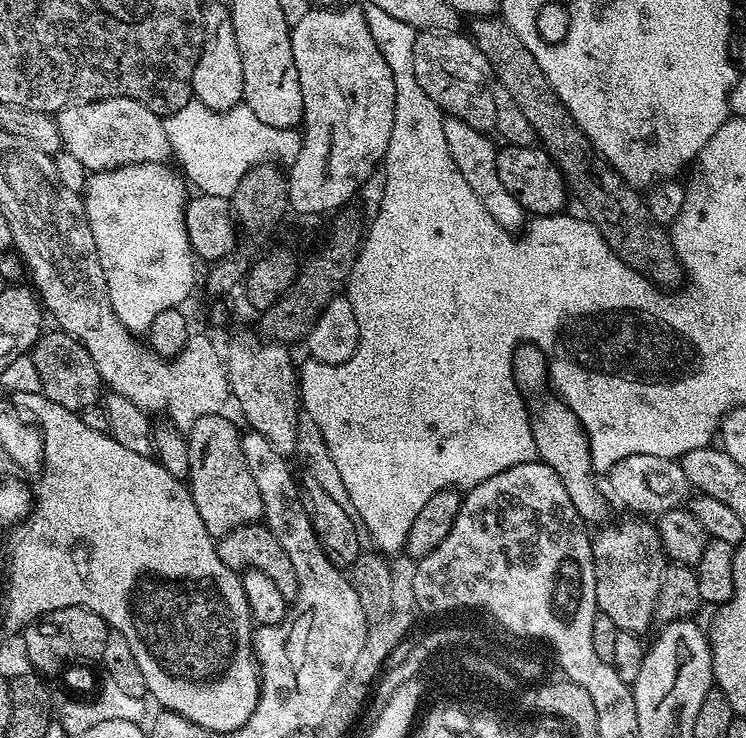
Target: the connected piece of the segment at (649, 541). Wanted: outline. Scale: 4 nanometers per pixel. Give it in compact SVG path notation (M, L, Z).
M624 514L621 520L614 520L605 523L592 541L596 606L610 618L610 622L614 622L617 630L644 634L654 624L658 590L666 563L664 547L651 519Z

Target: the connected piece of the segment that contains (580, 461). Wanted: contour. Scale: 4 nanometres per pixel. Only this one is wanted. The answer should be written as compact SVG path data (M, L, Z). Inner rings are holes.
M553 396L547 402L540 403L539 406L533 405L530 410L530 419L537 457L543 463L549 464L554 474L558 474L558 478L562 478L562 486L566 486L566 494L570 494L570 502L574 502L574 510L578 510L581 518L589 525L603 525L609 519L609 497L607 495L604 497L596 489L598 476L592 466L588 434L584 431L577 415L569 409L567 403Z

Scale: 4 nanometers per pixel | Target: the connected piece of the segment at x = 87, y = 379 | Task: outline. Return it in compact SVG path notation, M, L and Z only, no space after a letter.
M59 330L45 331L32 347L30 355L34 370L38 370L40 392L50 402L58 402L58 406L80 414L101 399L102 381L94 358L90 358L88 351L70 334Z

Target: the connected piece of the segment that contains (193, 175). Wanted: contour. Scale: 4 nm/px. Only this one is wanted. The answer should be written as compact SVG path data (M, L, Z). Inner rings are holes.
M190 102L164 120L164 129L171 155L180 159L187 183L205 196L231 198L240 179L251 168L275 161L275 156L282 155L288 148L285 129L260 121L254 110L243 102L225 112L215 112L199 102Z

